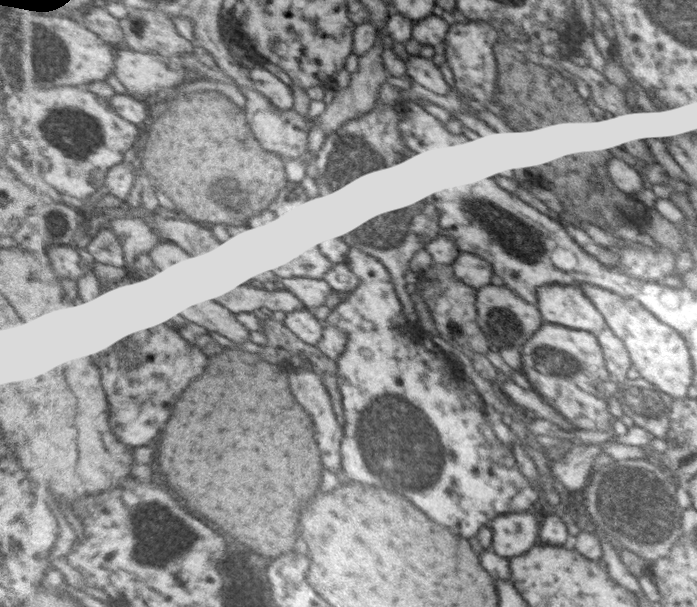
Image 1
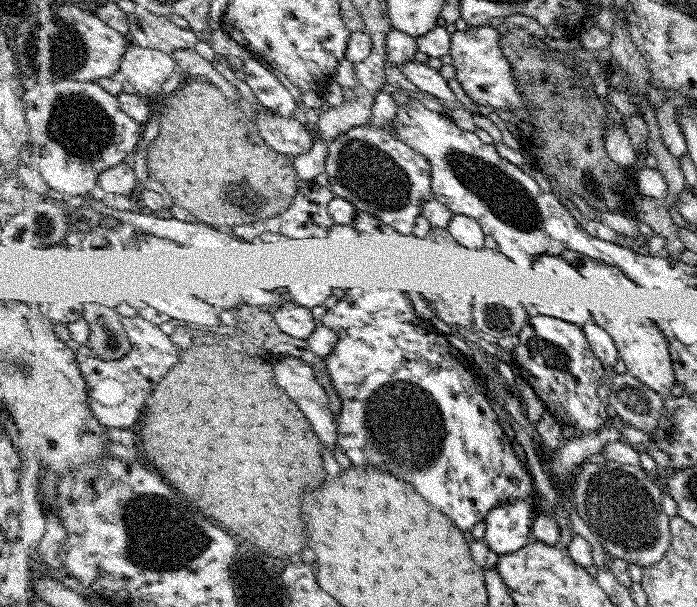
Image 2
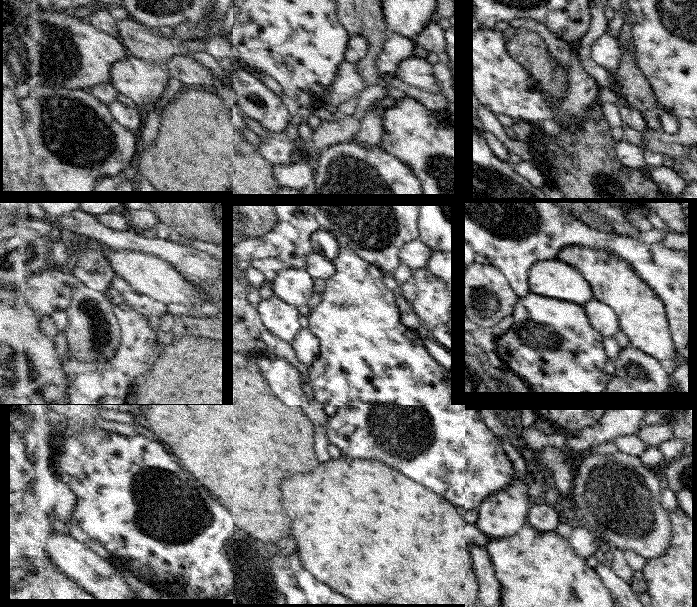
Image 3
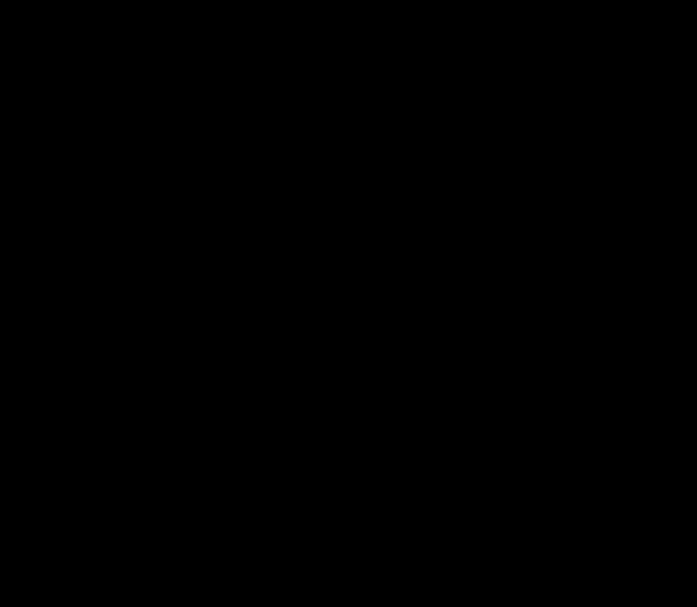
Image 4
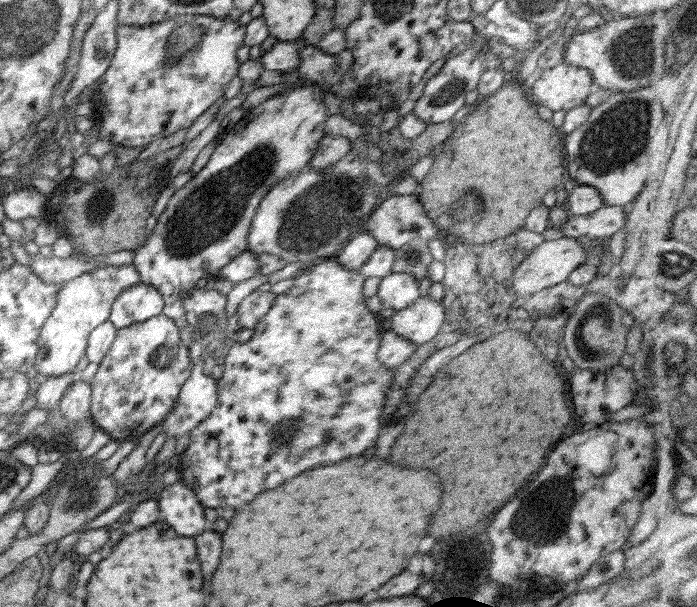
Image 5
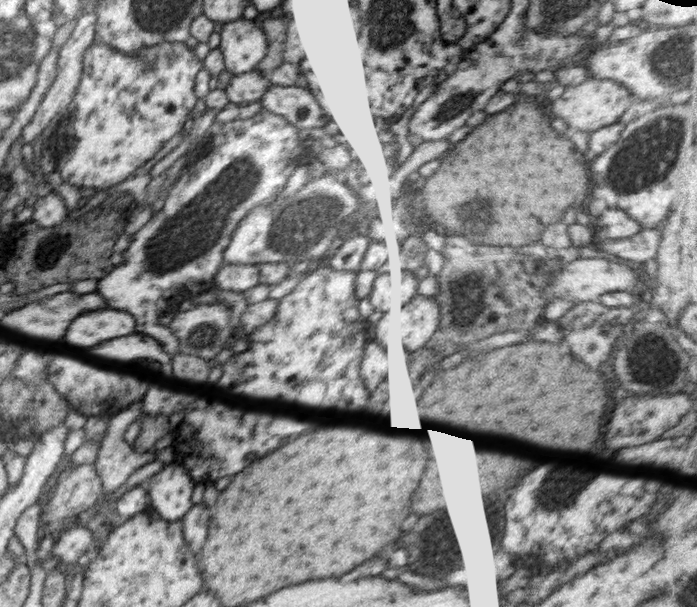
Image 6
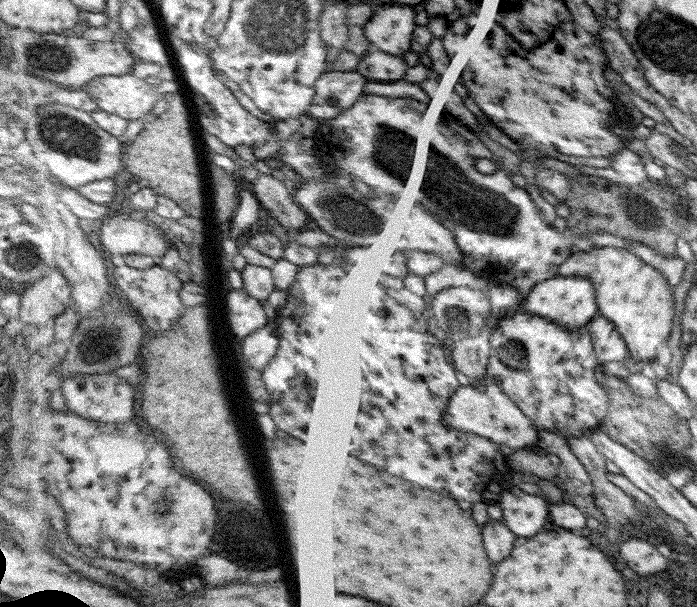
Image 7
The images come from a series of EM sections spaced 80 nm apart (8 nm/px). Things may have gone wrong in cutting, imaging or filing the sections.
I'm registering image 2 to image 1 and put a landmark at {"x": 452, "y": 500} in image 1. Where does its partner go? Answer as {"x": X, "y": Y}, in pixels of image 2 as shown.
{"x": 451, "y": 488}

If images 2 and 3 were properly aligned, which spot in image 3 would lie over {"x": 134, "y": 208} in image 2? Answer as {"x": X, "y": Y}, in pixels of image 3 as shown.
{"x": 124, "y": 228}

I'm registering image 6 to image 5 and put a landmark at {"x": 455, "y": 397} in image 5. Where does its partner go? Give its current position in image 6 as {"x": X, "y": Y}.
{"x": 450, "y": 416}

